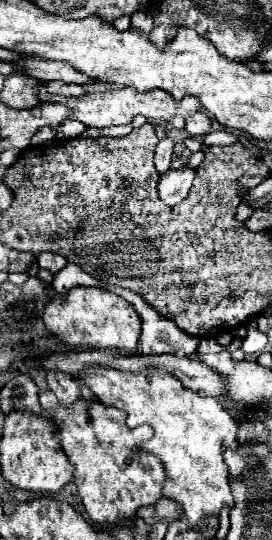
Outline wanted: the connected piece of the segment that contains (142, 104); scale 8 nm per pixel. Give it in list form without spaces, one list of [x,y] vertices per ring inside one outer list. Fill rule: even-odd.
[[[132,87],[112,89],[112,91],[104,91],[104,93],[86,93],[82,97],[58,97],[58,95],[50,95],[50,93],[42,93],[40,99],[46,101],[46,103],[50,103],[50,101],[66,103],[74,111],[72,119],[78,119],[88,127],[126,125],[126,123],[132,123],[132,119],[136,115],[144,115],[150,123],[166,123],[166,121],[170,121],[174,117],[186,118],[202,108],[200,101],[193,96],[186,96],[178,101],[170,93],[166,93],[162,89],[140,93],[140,91],[134,91]]]

